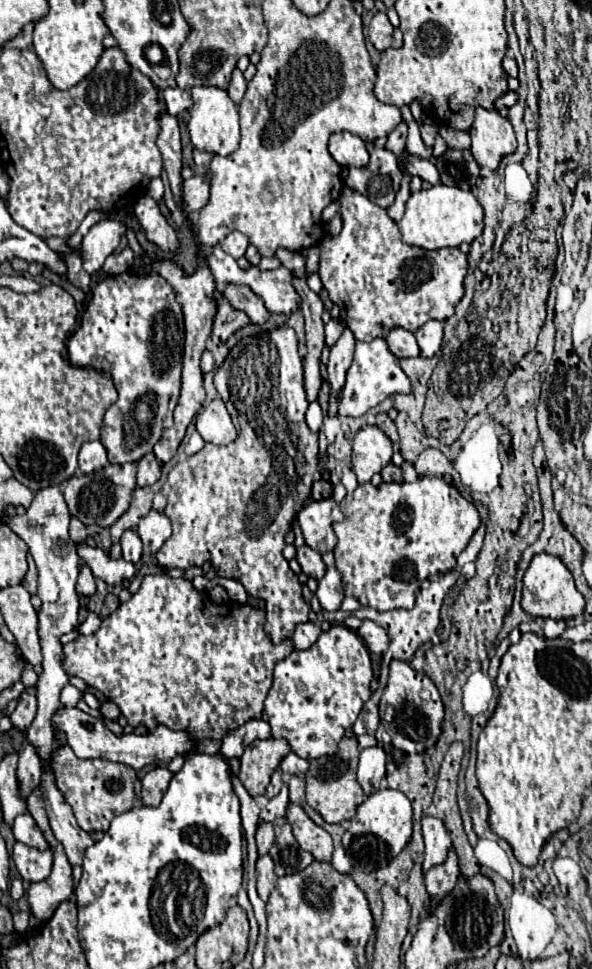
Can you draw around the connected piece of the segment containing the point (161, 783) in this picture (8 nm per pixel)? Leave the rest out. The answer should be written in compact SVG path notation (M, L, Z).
M157 767L153 771L149 771L143 777L143 789L141 789L141 803L145 807L157 807L161 803L161 797L169 785L171 779L171 771L167 771L165 767Z

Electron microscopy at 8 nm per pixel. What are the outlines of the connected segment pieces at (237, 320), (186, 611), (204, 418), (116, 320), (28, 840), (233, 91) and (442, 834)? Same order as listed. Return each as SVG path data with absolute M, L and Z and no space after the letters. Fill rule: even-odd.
M221 293L221 297L217 299L217 317L213 319L211 339L219 345L227 337L231 337L237 329L241 329L243 325L247 325L247 323L249 323L249 317L243 311L231 307L231 303Z
M145 575L143 581L141 581L139 591L127 603L121 603L119 609L113 611L107 619L103 619L103 623L101 623L97 633L93 633L93 635L79 635L75 641L63 645L63 653L65 653L63 669L65 669L65 673L69 677L83 679L89 687L101 691L109 701L113 701L121 709L121 713L125 715L125 719L127 719L127 723L131 727L145 725L149 731L153 731L157 725L167 725L173 731L189 733L189 737L193 741L221 739L227 731L239 727L241 723L251 721L251 719L261 719L261 715L263 715L263 701L265 701L265 697L269 693L269 687L271 687L271 681L273 681L273 667L281 659L289 657L289 653L293 653L293 649L295 649L291 639L283 639L281 643L273 643L271 637L265 633L263 625L265 625L265 611L263 609L255 609L255 607L251 607L247 603L245 605L231 603L231 607L229 605L213 605L209 595L197 591L193 587L193 583L189 579L185 579L185 577L173 579L169 575Z
M219 397L199 411L197 431L207 443L213 443L213 445L227 445L237 437L231 417Z
M121 273L107 277L91 289L91 301L81 317L79 327L67 339L67 355L73 365L93 367L111 375L119 399L107 409L101 429L101 443L109 449L111 463L137 461L145 453L153 451L165 429L165 417L171 413L179 401L181 391L181 357L183 357L183 313L181 305L175 301L173 287L157 273L139 277L131 273Z
M23 813L21 817L15 819L13 823L13 835L19 843L25 843L29 847L35 847L39 851L49 849L49 843L45 841L41 829L37 827L37 823L33 821L33 817L29 813Z
M235 69L235 71L233 71L233 79L231 79L231 83L229 83L229 89L227 89L231 101L239 105L241 99L243 99L243 95L245 95L245 89L247 89L245 77L243 77L243 73L241 73L239 69Z
M423 817L423 839L425 839L425 851L423 851L423 873L429 869L429 865L441 865L445 861L445 853L451 849L449 833L437 817Z

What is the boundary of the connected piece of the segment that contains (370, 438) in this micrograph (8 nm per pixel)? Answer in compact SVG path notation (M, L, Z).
M365 425L353 439L353 471L359 483L371 481L393 455L393 443L377 425Z

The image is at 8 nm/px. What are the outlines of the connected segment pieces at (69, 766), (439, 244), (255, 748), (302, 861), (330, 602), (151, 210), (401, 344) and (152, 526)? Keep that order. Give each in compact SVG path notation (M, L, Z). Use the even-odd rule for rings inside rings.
M63 745L53 751L51 769L57 781L57 789L61 789L65 801L73 809L73 815L79 827L85 829L87 833L93 833L93 831L105 833L113 817L133 809L137 803L137 797L133 791L133 783L137 775L133 769L129 769L123 763L113 763L105 759L79 759L69 749L69 745Z
M435 185L427 191L417 191L409 197L405 205L405 215L397 223L403 243L423 247L423 249L443 249L459 247L461 243L471 243L483 231L483 209L471 191L457 187Z
M263 739L253 741L243 757L241 757L241 773L239 779L245 785L245 789L251 793L251 797L263 795L271 773L279 767L285 753L289 753L289 743L285 739Z
M273 845L269 855L275 859L277 877L283 877L289 873L299 873L313 861L313 855L303 849L297 849L297 845L285 845L285 847Z
M329 567L323 575L323 579L319 579L317 597L325 611L339 609L339 605L343 601L343 581L341 581L341 573L337 573L335 567Z
M143 195L135 205L135 215L137 215L141 227L145 229L147 239L151 243L155 243L159 249L163 249L165 253L173 253L179 247L175 229L161 215L161 211L159 211L157 203L153 201L153 197Z
M397 327L397 329L391 329L387 335L385 335L385 341L389 345L389 351L395 355L395 357L417 357L419 355L419 347L417 347L417 341L415 341L415 335Z
M151 509L141 521L139 521L139 537L143 541L143 553L151 555L161 549L161 545L171 537L171 521L165 517L165 513L159 513Z

